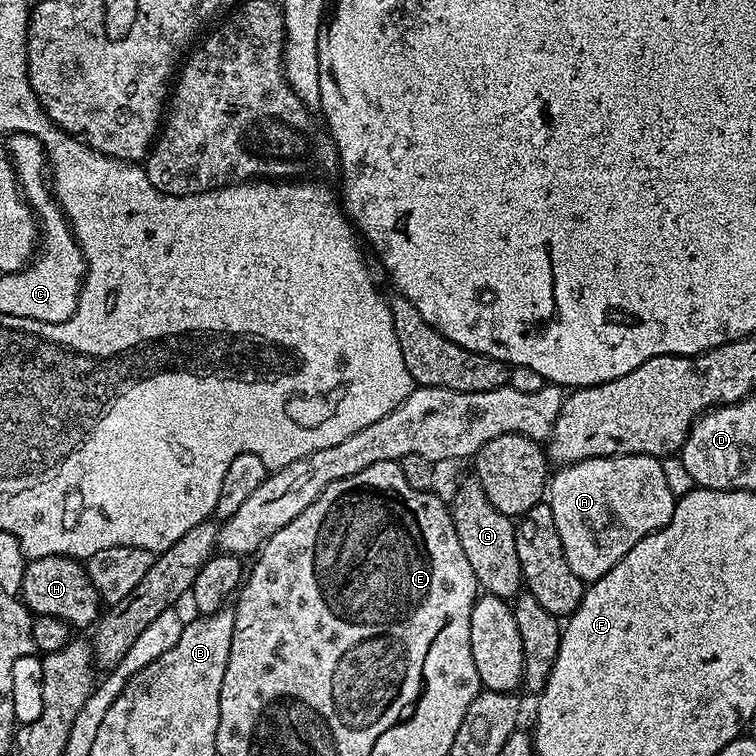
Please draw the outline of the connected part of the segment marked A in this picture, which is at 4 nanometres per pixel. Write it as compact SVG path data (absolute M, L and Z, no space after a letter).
M595 456L557 472L550 480L554 526L558 526L570 570L585 582L602 578L642 538L662 530L674 514L678 497L670 494L666 474L655 456Z

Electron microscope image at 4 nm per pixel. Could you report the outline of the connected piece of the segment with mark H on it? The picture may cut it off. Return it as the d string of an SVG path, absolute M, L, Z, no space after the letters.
M47 556L28 560L24 565L20 599L24 601L28 611L36 616L62 619L76 630L88 627L91 629L102 615L102 601L98 590L90 582L87 567L70 556Z

